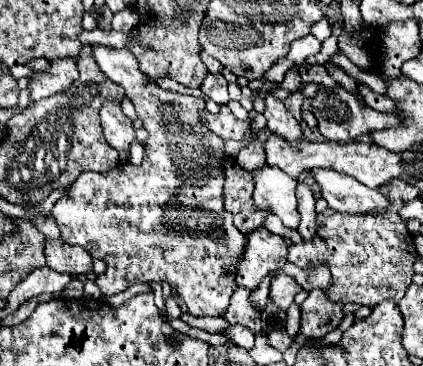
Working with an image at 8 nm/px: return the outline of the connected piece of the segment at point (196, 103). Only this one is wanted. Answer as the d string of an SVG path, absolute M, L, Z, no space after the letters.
M94 44L92 46L92 56L98 64L98 68L112 80L112 82L118 82L124 90L126 90L126 96L134 102L136 106L136 112L138 112L138 118L144 122L144 128L150 132L150 140L148 140L148 146L146 146L146 156L142 160L142 166L118 166L120 172L114 170L108 170L108 172L82 172L78 176L78 180L72 184L72 188L68 188L68 192L56 202L56 210L52 208L50 216L54 218L56 226L60 228L60 234L62 234L62 240L68 242L68 244L78 244L82 246L84 250L90 252L92 258L100 258L108 264L106 272L96 276L96 286L102 290L104 296L114 296L118 292L124 292L126 288L138 284L138 282L168 282L172 288L176 288L176 294L186 302L188 306L188 312L192 316L222 316L228 308L228 300L232 296L232 292L236 290L236 282L234 282L234 276L224 276L224 270L222 266L226 264L238 264L240 262L240 254L244 252L244 246L246 246L246 238L244 234L240 234L240 230L232 224L232 214L228 214L224 210L224 192L222 192L222 184L224 184L224 172L222 172L222 160L224 160L224 150L222 150L222 144L224 140L216 134L212 134L210 130L206 130L202 124L200 124L200 112L204 112L204 100L202 98L196 98L196 96L188 96L188 94L182 94L182 92L174 92L174 90L162 90L156 86L154 80L150 78L144 78L144 74L140 72L138 68L138 60L134 58L134 54L128 50L128 48L108 48L108 46L100 46L100 44Z

